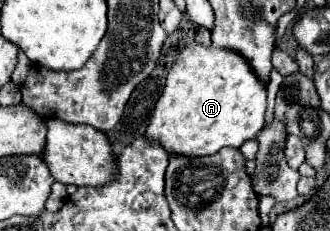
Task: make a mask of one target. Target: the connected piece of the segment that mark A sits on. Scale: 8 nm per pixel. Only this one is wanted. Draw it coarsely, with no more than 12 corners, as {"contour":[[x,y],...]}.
{"contour":[[191,43],[145,135],[213,155],[263,129],[267,85],[241,53]]}

